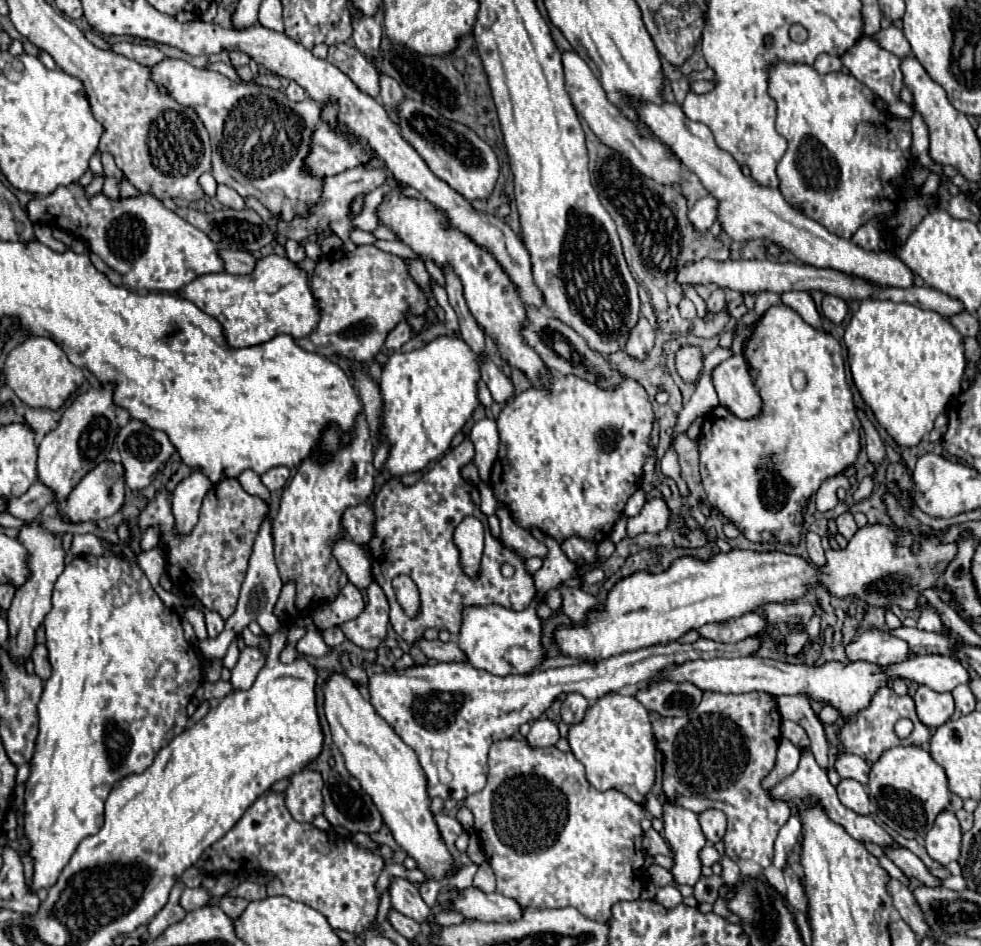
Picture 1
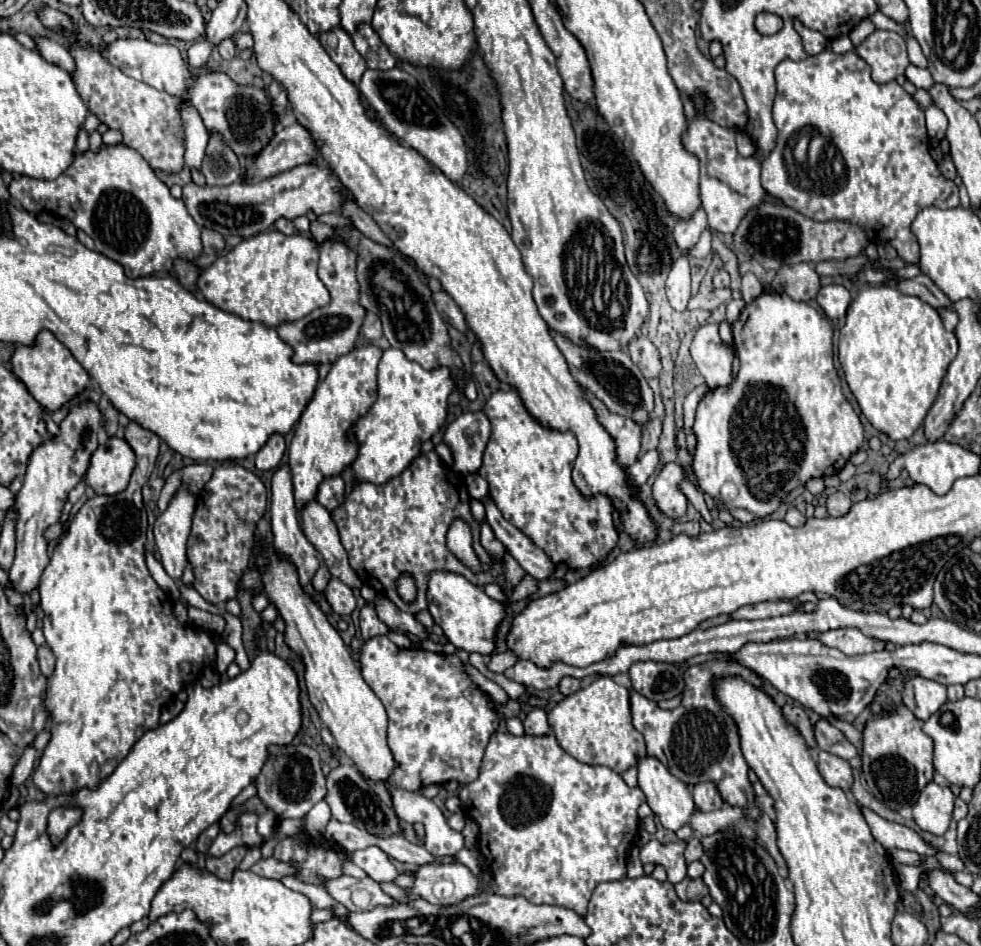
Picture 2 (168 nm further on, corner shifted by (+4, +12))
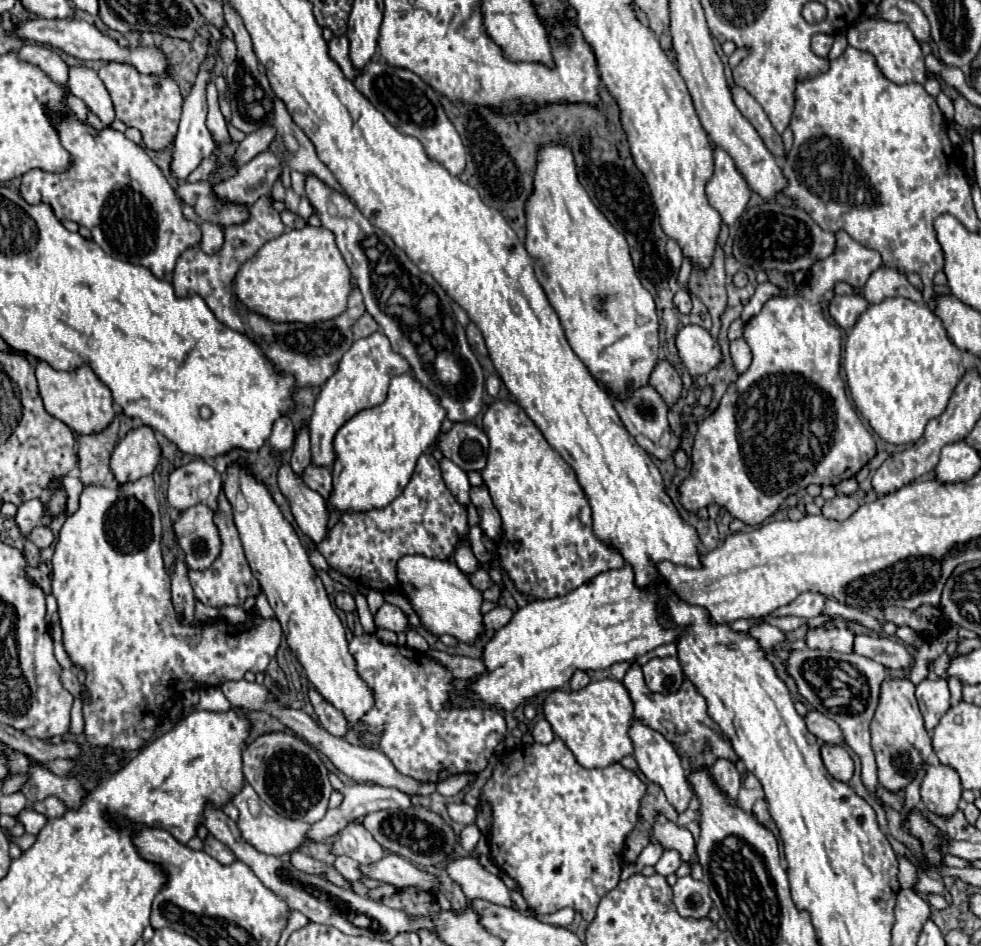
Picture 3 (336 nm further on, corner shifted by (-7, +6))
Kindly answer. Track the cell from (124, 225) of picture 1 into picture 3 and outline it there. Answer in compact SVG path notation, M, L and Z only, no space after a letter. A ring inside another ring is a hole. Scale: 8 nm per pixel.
M68 116L54 122L62 140L62 146L72 154L74 164L70 170L60 174L50 174L42 170L30 170L22 176L20 194L28 204L50 204L58 220L72 220L80 226L86 226L92 232L94 242L112 258L140 264L148 268L156 278L164 278L176 266L178 256L196 246L202 240L200 226L192 220L186 220L182 214L180 200L176 190L168 184L162 170L150 160L146 150L132 140L128 140L122 132L112 128L104 128L96 132L90 124L82 124L76 116Z

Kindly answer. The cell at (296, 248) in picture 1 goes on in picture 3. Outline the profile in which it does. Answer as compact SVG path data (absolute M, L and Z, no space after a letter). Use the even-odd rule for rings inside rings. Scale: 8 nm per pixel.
M284 210L280 216L282 216L282 222L284 222L284 226L286 226L286 228L290 228L290 230L306 226L306 222L304 222L304 220L302 220L298 214L294 214L294 212L290 212L290 210Z

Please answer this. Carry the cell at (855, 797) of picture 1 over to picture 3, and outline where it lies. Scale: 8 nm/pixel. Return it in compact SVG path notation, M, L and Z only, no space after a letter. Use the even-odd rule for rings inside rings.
M822 744L822 760L830 776L834 776L840 782L850 782L854 776L854 762L844 746L828 746Z

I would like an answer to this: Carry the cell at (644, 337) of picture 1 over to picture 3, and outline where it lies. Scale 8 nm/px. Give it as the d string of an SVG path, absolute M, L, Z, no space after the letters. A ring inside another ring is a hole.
M664 360L656 362L656 366L650 374L650 384L662 394L662 398L666 400L668 406L672 406L682 392L682 382L680 382L678 372L672 368L670 362L664 362Z

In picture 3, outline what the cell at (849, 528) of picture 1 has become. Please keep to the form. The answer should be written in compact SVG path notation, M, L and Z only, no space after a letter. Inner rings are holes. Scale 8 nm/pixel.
M840 494L840 496L836 496L836 498L832 498L832 500L828 500L824 504L822 516L834 518L834 520L846 520L846 518L850 518L856 512L858 506L860 506L858 500L854 500L852 496Z

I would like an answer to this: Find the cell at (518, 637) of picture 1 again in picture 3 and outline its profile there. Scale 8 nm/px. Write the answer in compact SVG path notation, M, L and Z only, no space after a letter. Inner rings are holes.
M404 556L404 560L400 560L398 564L398 576L400 576L400 582L402 582L402 590L406 594L406 598L412 602L416 614L420 616L422 624L434 634L434 636L440 636L440 634L450 634L454 636L458 642L464 642L464 644L474 644L482 634L484 634L484 614L480 612L480 606L482 606L482 592L476 590L468 576L450 560L428 560L426 556Z

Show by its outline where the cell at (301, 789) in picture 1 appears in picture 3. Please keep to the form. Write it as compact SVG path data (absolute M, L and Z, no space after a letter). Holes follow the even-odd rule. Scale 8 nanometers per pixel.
M272 732L250 742L242 758L248 784L280 816L304 820L310 824L324 818L334 788L330 786L326 762L310 744L284 732Z

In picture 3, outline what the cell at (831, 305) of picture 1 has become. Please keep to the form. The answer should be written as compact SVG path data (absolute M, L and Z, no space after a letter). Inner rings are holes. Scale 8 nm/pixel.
M848 294L848 296L834 296L830 302L830 316L842 328L852 328L860 314L868 308L868 302L862 294Z

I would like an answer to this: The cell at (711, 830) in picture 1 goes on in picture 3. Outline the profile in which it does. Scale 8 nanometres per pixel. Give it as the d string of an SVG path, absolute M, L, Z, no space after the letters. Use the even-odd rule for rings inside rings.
M718 760L710 768L710 774L712 774L712 780L718 786L718 790L736 802L738 790L740 790L740 772L738 772L736 764L732 764L728 760Z

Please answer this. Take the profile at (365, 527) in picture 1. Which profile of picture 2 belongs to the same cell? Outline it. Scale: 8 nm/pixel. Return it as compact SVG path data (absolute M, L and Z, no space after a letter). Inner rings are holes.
M339 476L323 478L321 486L317 488L317 502L321 502L327 510L335 510L343 504L343 480Z

